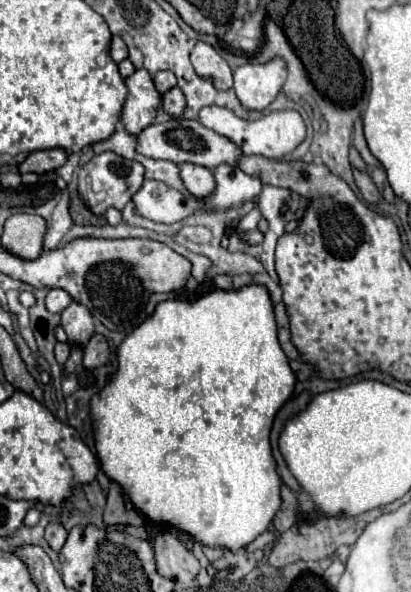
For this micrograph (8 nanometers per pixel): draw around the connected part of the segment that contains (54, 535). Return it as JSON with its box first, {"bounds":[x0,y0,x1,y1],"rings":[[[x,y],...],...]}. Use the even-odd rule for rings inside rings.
{"bounds":[46,521,66,551],"rings":[[[50,521],[46,527],[46,541],[54,551],[60,551],[64,541],[66,541],[66,529],[58,521]]]}

